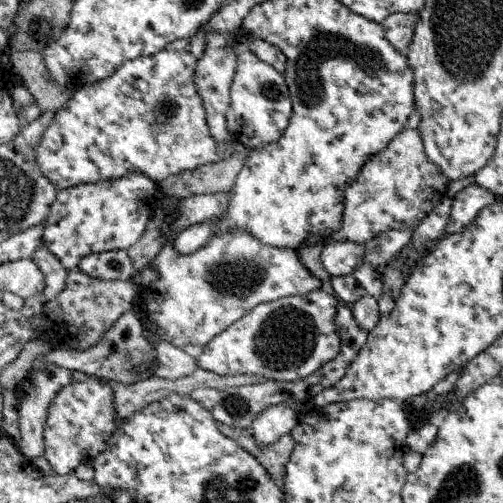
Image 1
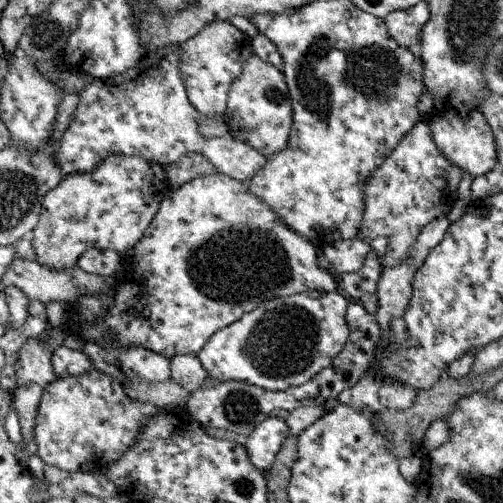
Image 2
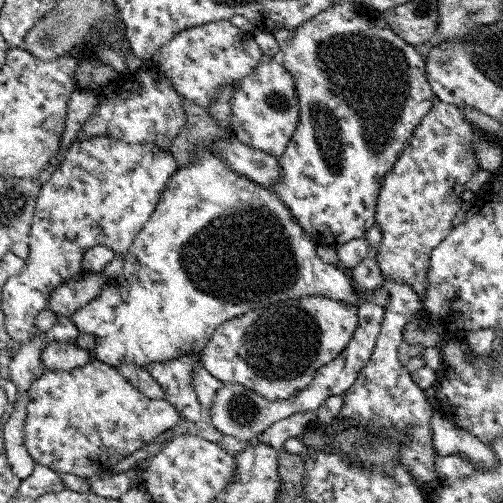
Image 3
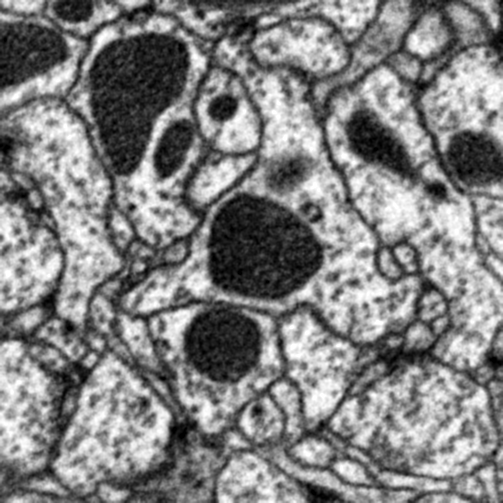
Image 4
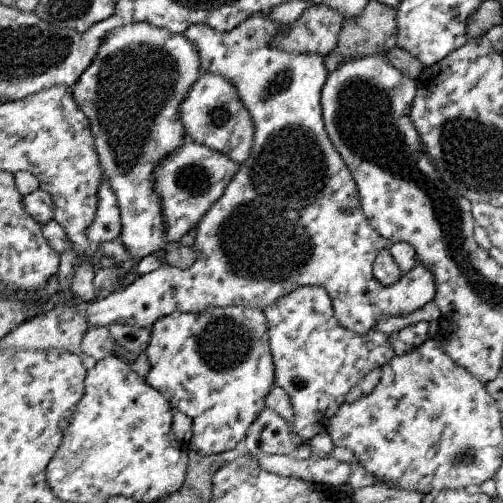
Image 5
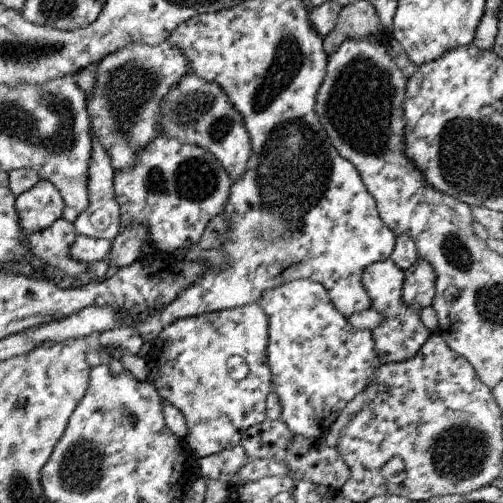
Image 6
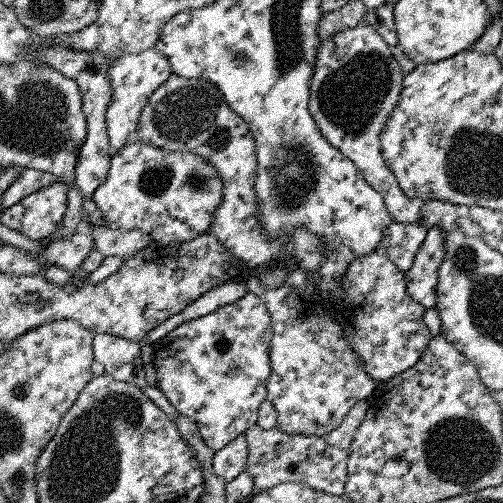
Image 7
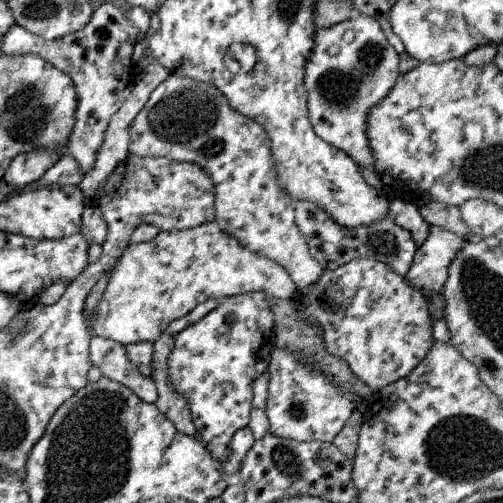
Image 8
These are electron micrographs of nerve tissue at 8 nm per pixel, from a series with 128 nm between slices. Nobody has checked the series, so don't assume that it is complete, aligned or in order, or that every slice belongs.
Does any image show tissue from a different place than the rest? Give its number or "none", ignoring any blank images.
none

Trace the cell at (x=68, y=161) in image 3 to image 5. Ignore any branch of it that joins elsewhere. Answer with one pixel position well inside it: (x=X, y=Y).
(x=365, y=105)

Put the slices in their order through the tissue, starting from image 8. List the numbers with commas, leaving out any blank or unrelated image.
8, 7, 6, 5, 4, 3, 2, 1

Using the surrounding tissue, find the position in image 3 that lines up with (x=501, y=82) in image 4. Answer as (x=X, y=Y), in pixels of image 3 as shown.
(x=1, y=82)

